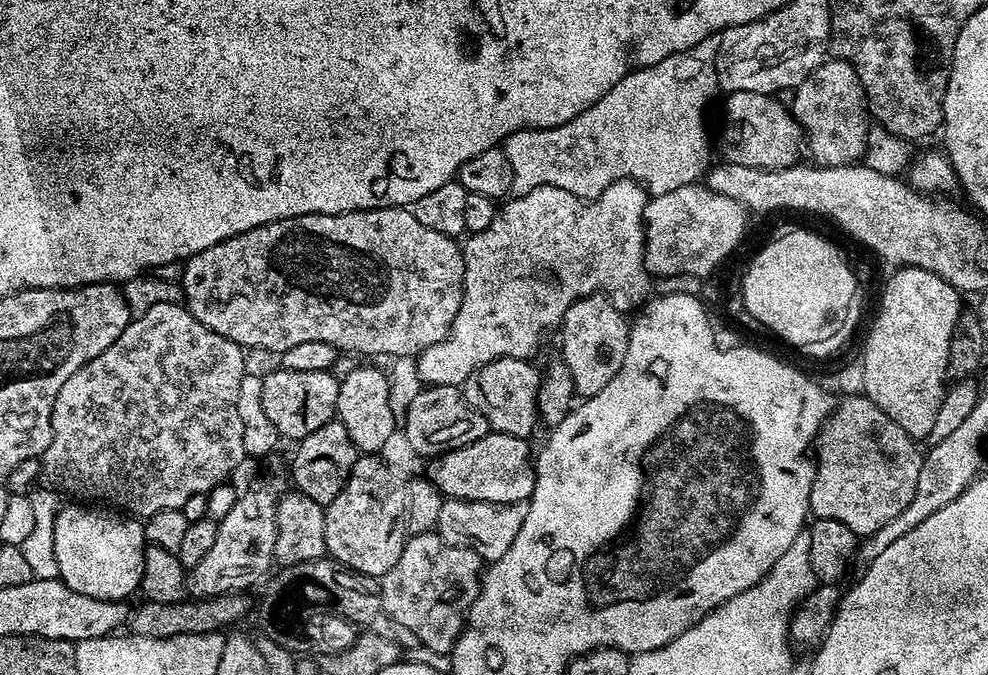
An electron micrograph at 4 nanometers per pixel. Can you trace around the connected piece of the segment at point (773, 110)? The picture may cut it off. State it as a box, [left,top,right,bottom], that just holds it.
[720,92,806,168]

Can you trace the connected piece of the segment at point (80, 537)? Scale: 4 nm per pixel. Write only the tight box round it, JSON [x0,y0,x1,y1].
[54,502,144,601]

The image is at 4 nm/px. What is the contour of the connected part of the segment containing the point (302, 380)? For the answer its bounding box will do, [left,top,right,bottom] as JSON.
[262,366,340,441]

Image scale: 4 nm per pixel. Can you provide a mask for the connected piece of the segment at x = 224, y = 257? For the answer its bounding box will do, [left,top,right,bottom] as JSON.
[182,206,464,357]

